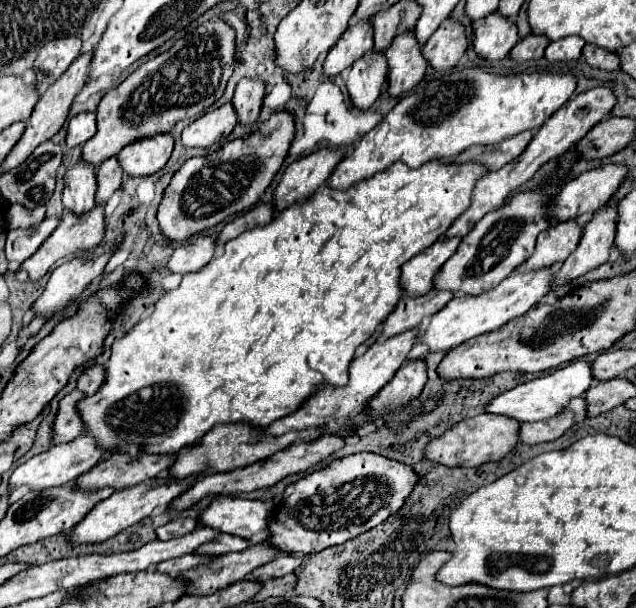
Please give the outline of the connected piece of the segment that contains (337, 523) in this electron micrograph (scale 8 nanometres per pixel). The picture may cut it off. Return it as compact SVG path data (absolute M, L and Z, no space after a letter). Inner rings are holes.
M353 454L331 462L323 470L315 470L285 488L281 506L275 514L269 542L287 554L313 554L329 546L343 544L395 514L403 500L413 492L419 474L397 460L379 454Z

